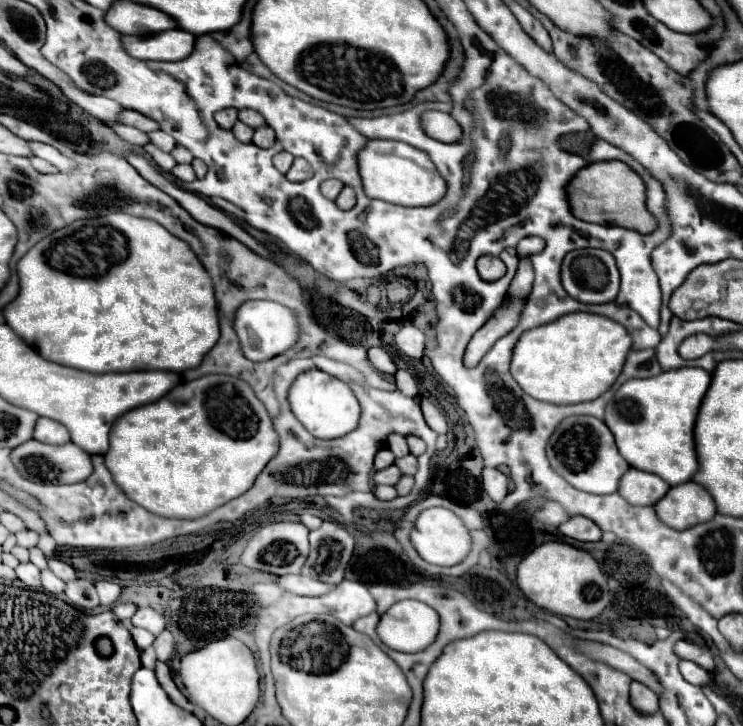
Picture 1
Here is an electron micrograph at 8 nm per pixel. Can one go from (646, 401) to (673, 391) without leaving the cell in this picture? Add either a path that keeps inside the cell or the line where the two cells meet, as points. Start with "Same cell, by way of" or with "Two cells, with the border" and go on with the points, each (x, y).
Same cell, by way of (652, 389)

